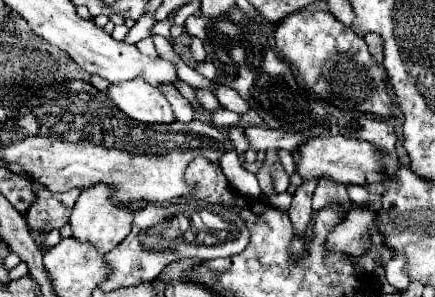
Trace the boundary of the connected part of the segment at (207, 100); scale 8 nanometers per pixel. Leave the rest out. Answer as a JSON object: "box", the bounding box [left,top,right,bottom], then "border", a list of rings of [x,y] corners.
{"box":[194,90,224,112],"border":[[[194,90],[194,92],[196,92],[196,96],[198,96],[198,100],[200,100],[200,104],[202,104],[208,112],[214,112],[214,110],[224,108],[210,90]]]}

